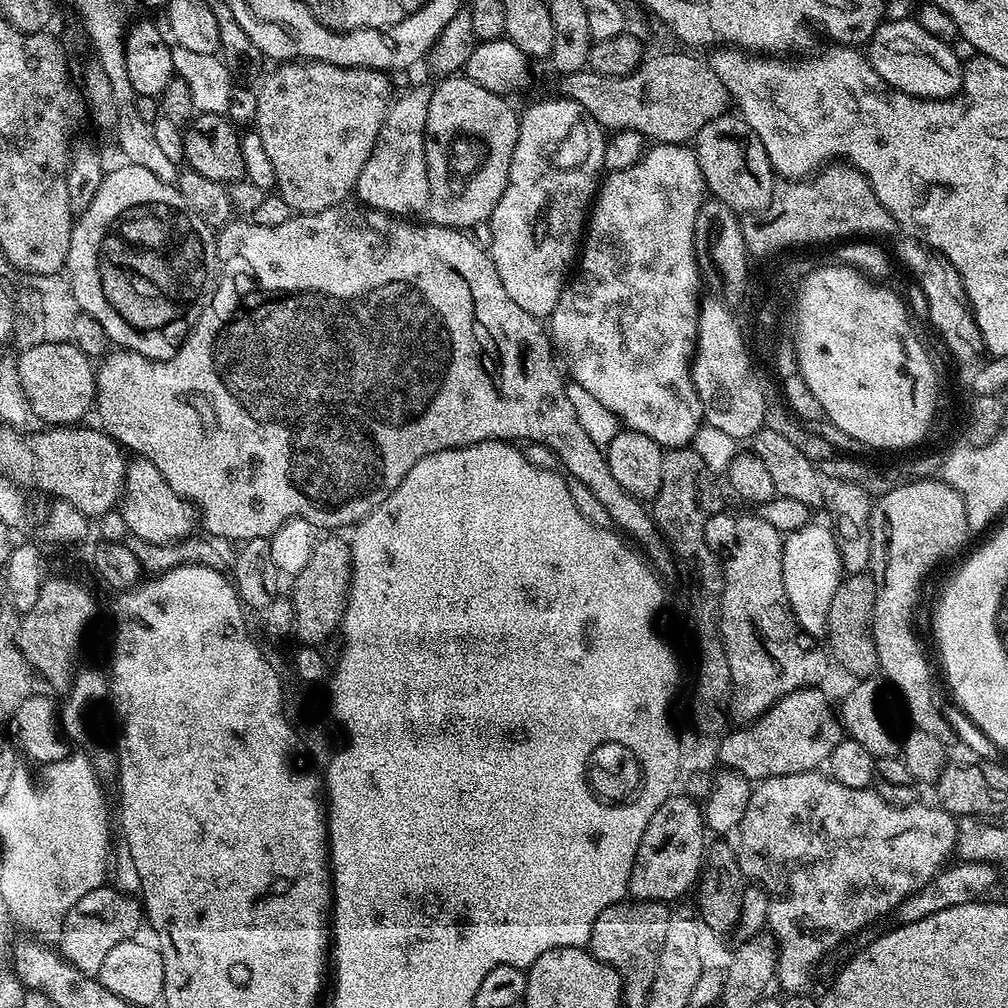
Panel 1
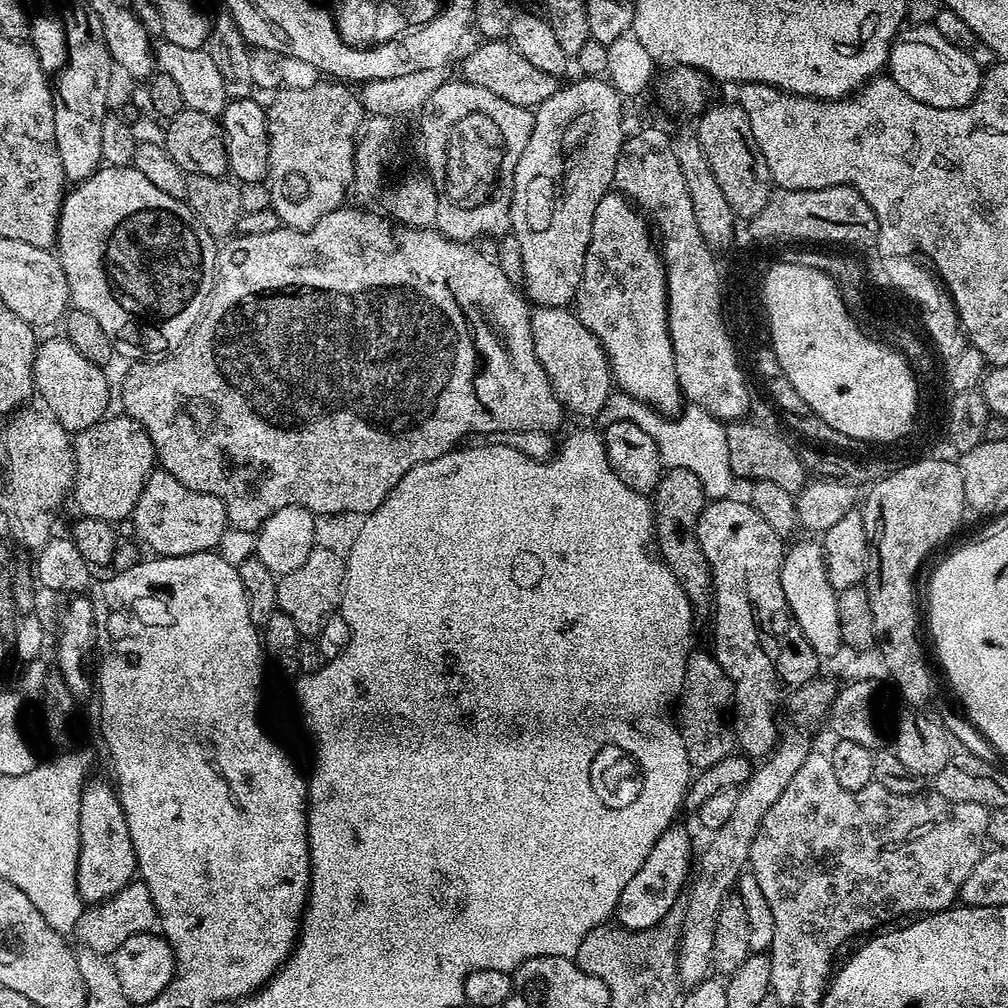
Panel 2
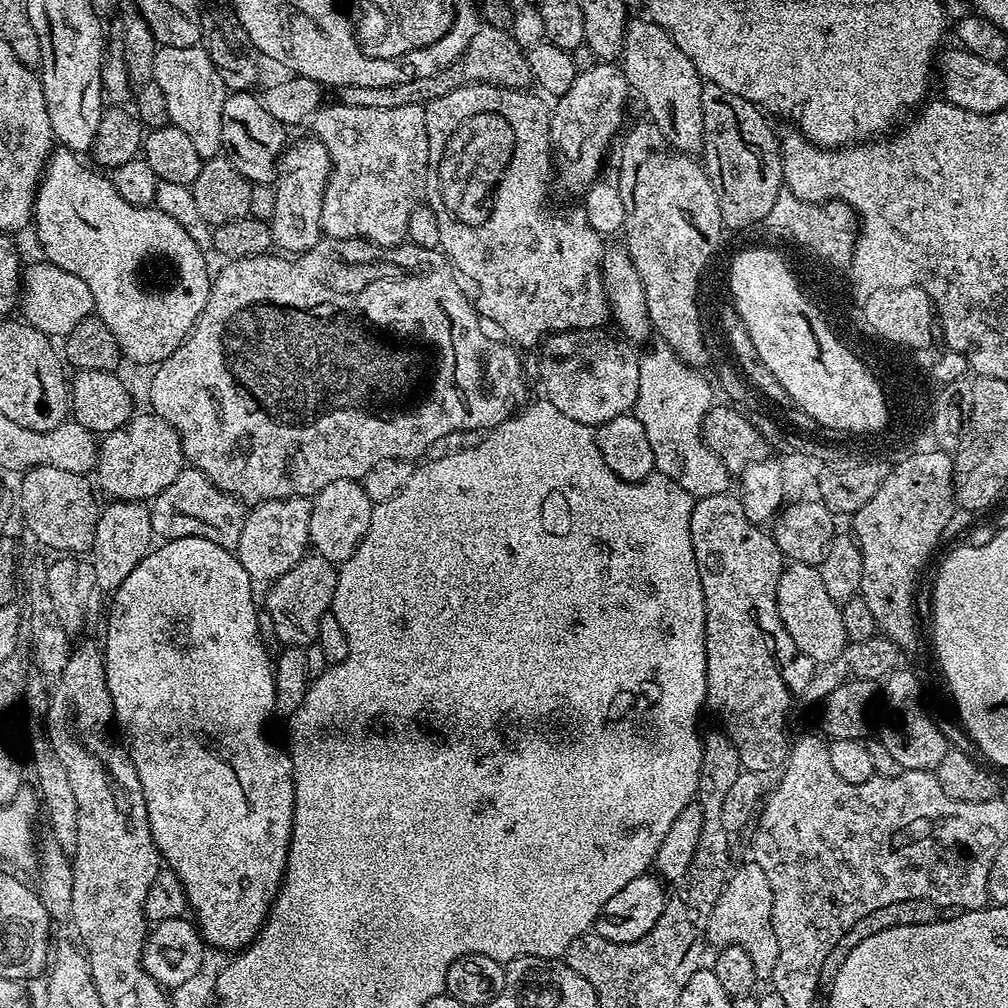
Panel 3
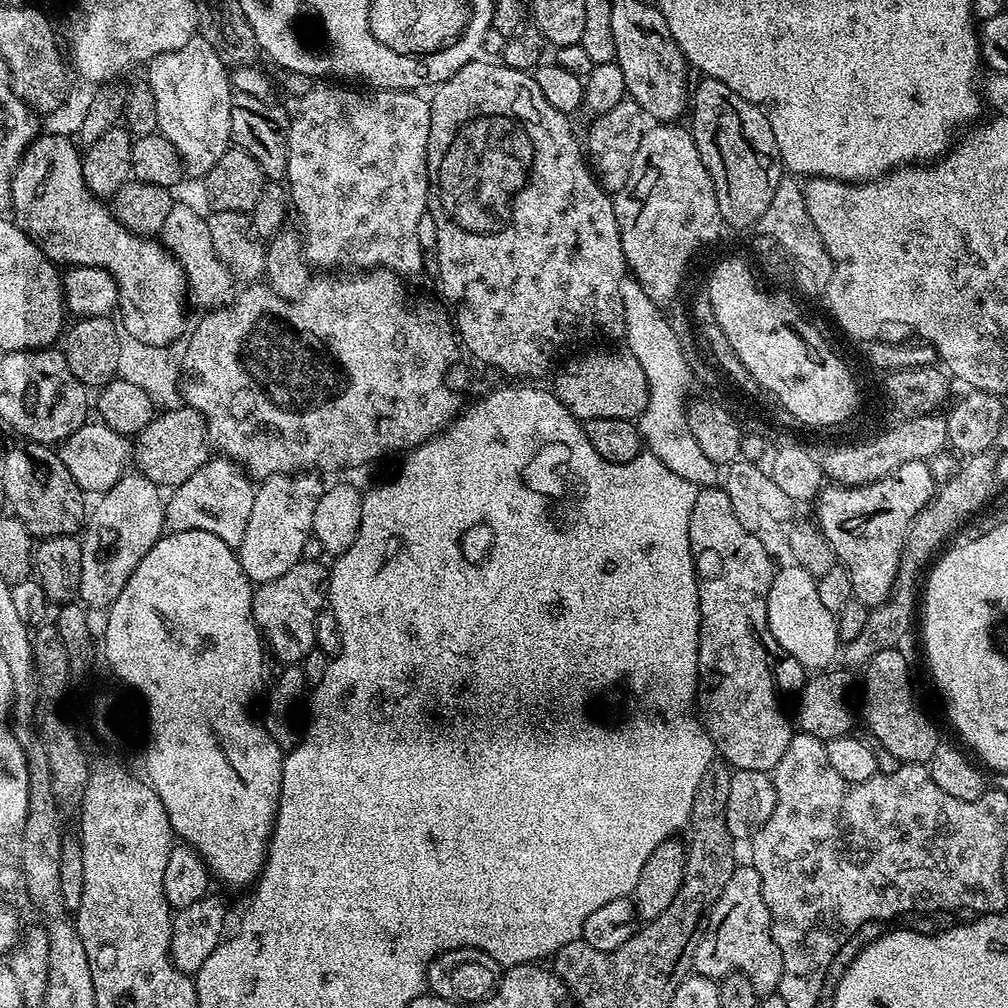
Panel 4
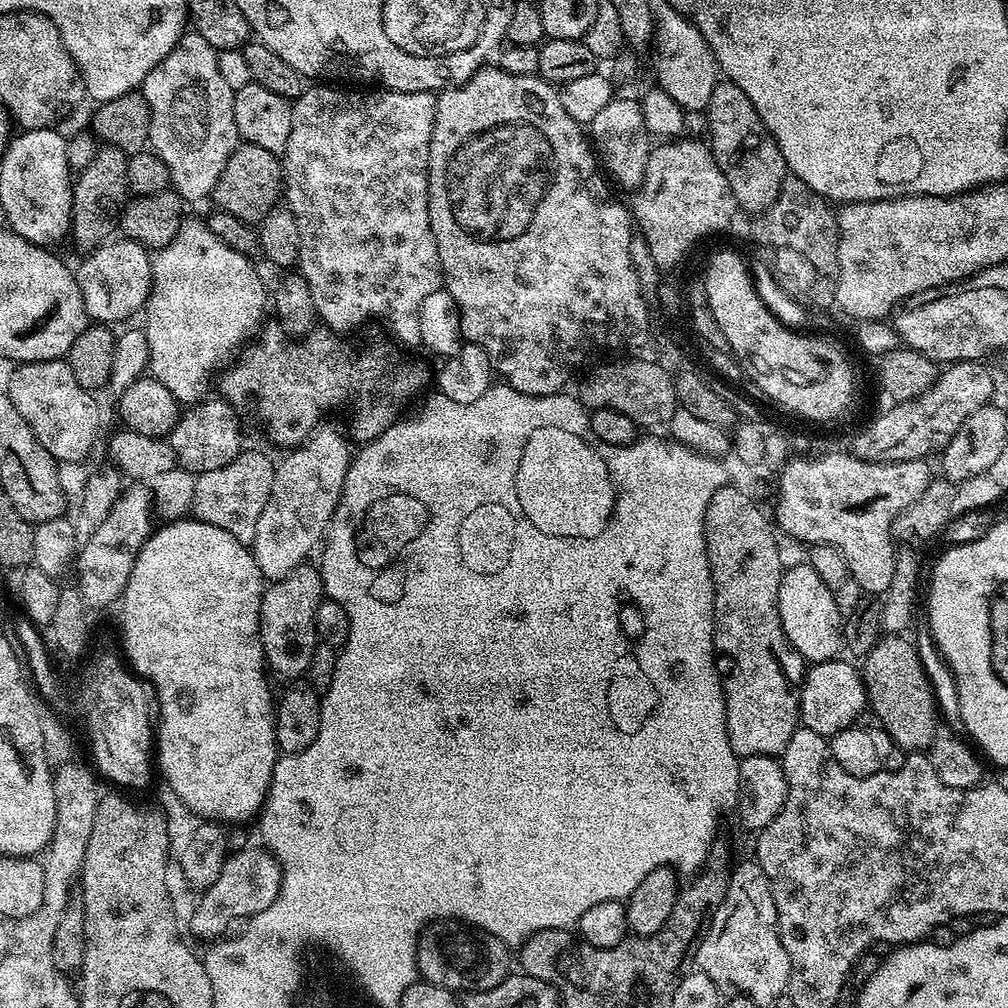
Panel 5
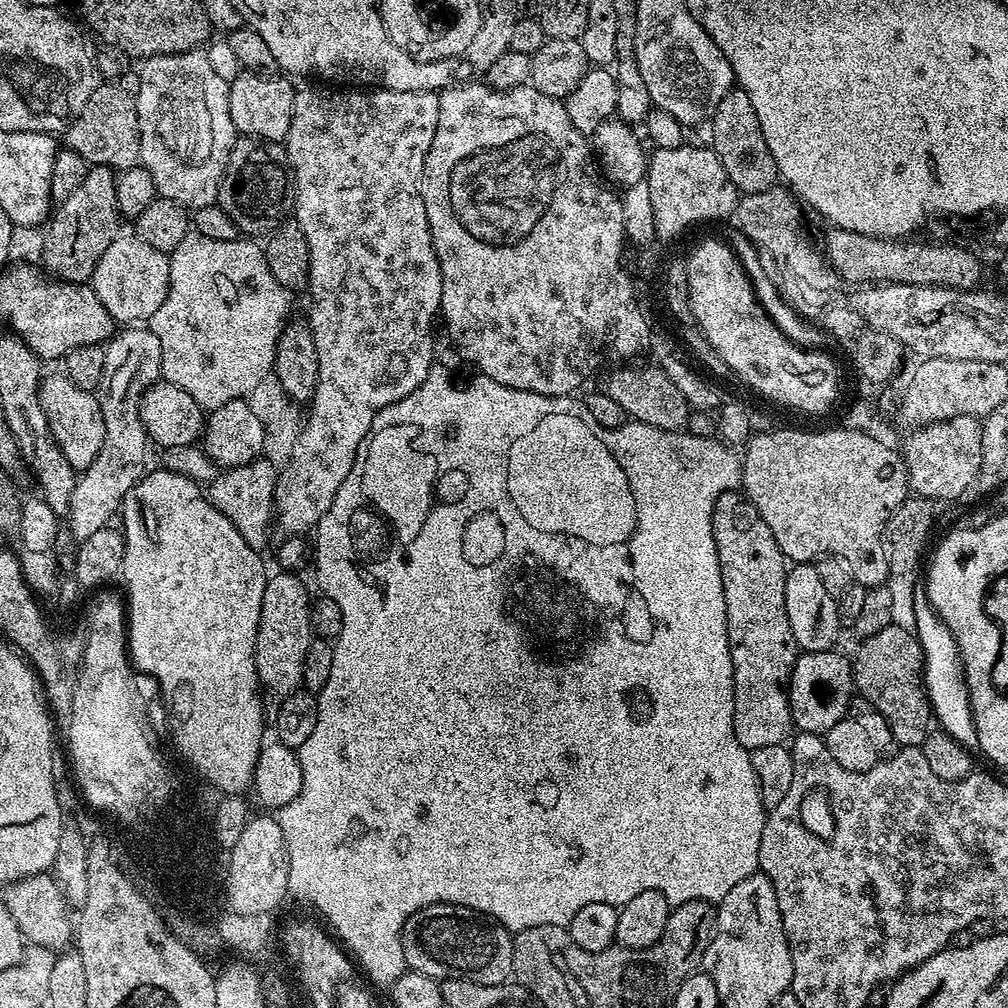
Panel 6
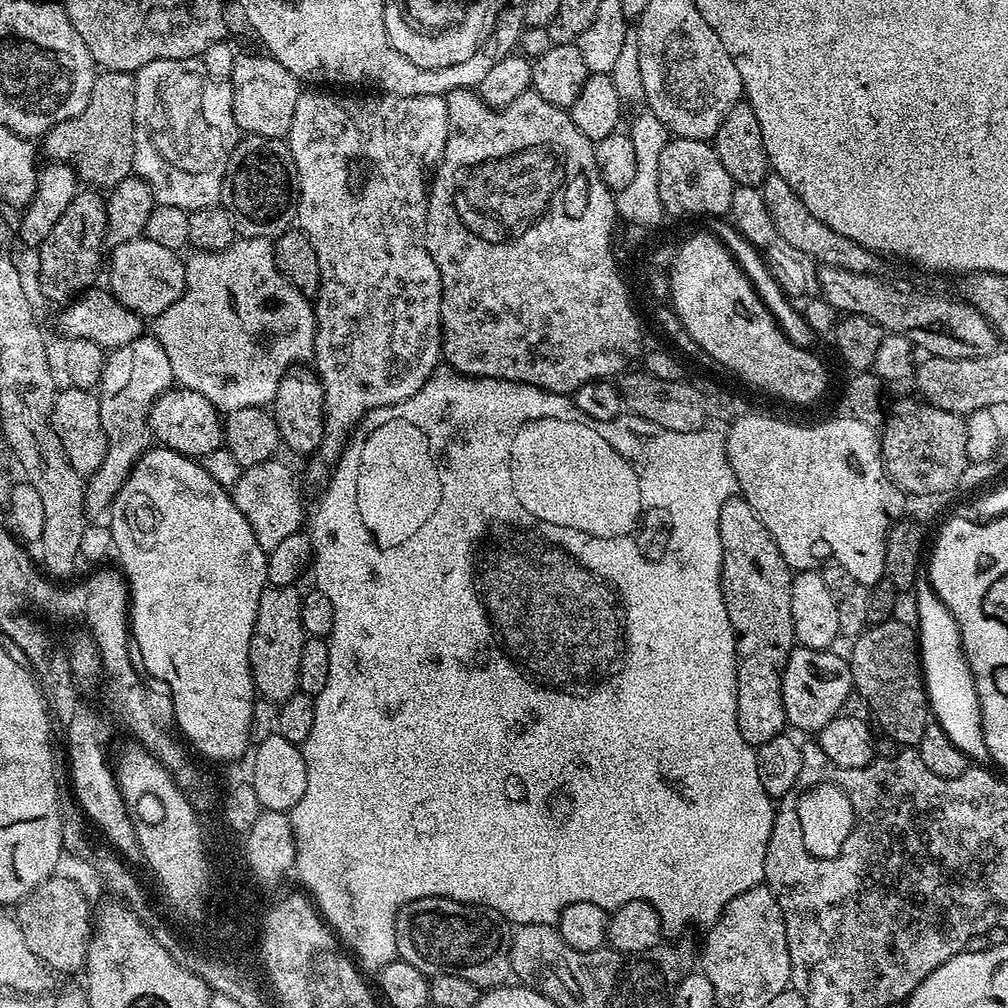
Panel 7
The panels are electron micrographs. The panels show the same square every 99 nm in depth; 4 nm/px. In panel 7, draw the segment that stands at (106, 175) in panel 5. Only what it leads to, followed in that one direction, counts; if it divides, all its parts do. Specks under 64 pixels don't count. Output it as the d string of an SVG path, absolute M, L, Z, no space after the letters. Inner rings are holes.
M83 189L66 208L54 229L37 247L40 286L43 294L54 302L65 303L97 283L100 270L100 248L107 233L107 201L96 190Z

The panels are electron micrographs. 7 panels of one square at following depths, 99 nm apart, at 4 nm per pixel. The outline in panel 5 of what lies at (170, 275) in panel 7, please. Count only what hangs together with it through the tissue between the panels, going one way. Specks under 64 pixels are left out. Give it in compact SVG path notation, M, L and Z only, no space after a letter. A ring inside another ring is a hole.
M127 238L107 241L87 255L75 267L76 282L82 293L83 305L91 321L98 324L115 324L137 314L147 305L151 295L151 255L141 244Z

